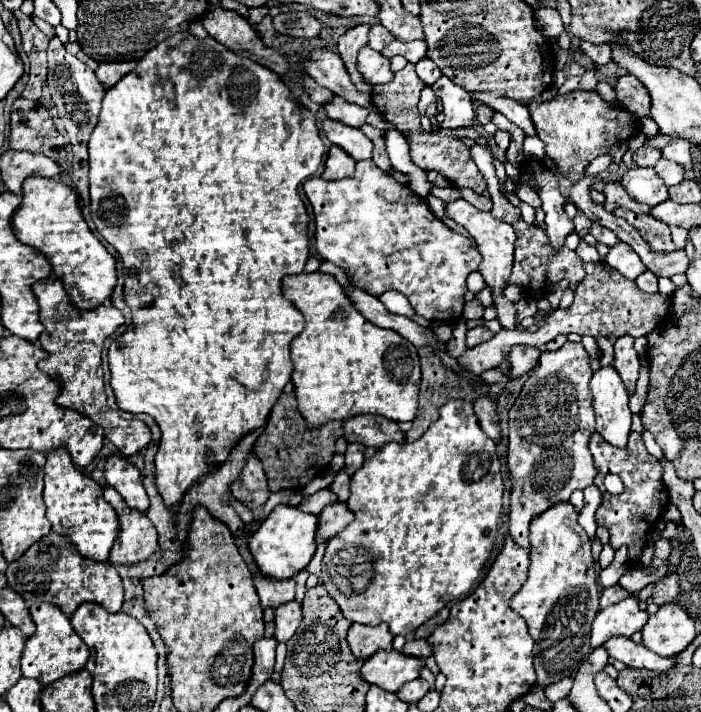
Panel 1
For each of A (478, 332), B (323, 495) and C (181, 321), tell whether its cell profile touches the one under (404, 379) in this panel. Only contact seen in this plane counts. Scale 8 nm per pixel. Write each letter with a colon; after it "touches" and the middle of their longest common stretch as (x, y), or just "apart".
A: apart
B: apart
C: touches (300, 312)

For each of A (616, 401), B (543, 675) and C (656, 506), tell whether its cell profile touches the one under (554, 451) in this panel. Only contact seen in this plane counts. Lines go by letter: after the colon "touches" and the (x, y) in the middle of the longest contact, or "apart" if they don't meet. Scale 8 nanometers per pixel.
A: touches (591, 401)
B: touches (539, 514)
C: touches (592, 457)

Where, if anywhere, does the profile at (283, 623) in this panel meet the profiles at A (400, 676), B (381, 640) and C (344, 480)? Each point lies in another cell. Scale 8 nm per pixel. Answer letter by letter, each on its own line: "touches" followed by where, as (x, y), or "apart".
A: apart
B: apart
C: apart

